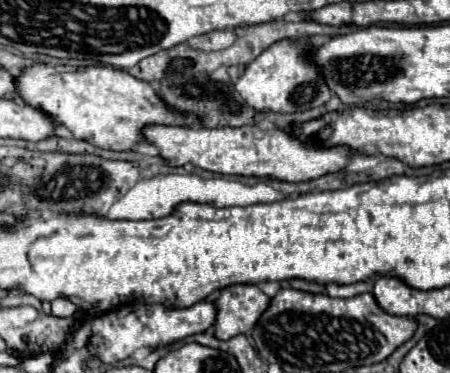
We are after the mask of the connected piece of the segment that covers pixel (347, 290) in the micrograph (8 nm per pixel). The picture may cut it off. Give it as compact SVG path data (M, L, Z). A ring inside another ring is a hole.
M367 281L367 283L353 283L353 285L327 285L325 293L329 297L353 297L359 293L367 293L371 289L373 289L373 283Z

